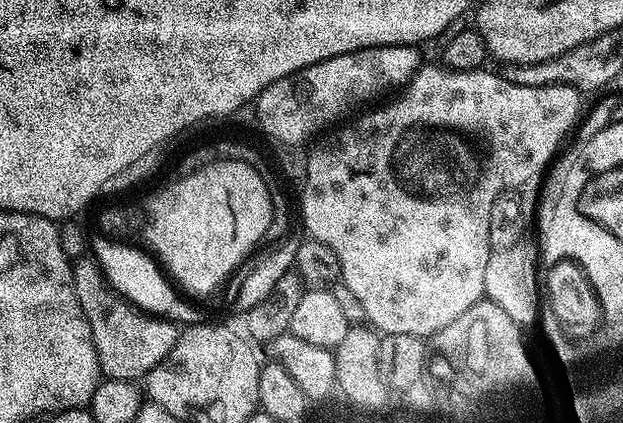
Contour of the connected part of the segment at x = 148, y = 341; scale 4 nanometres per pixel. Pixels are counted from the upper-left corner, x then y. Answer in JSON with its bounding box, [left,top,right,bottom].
[72,256,178,383]

